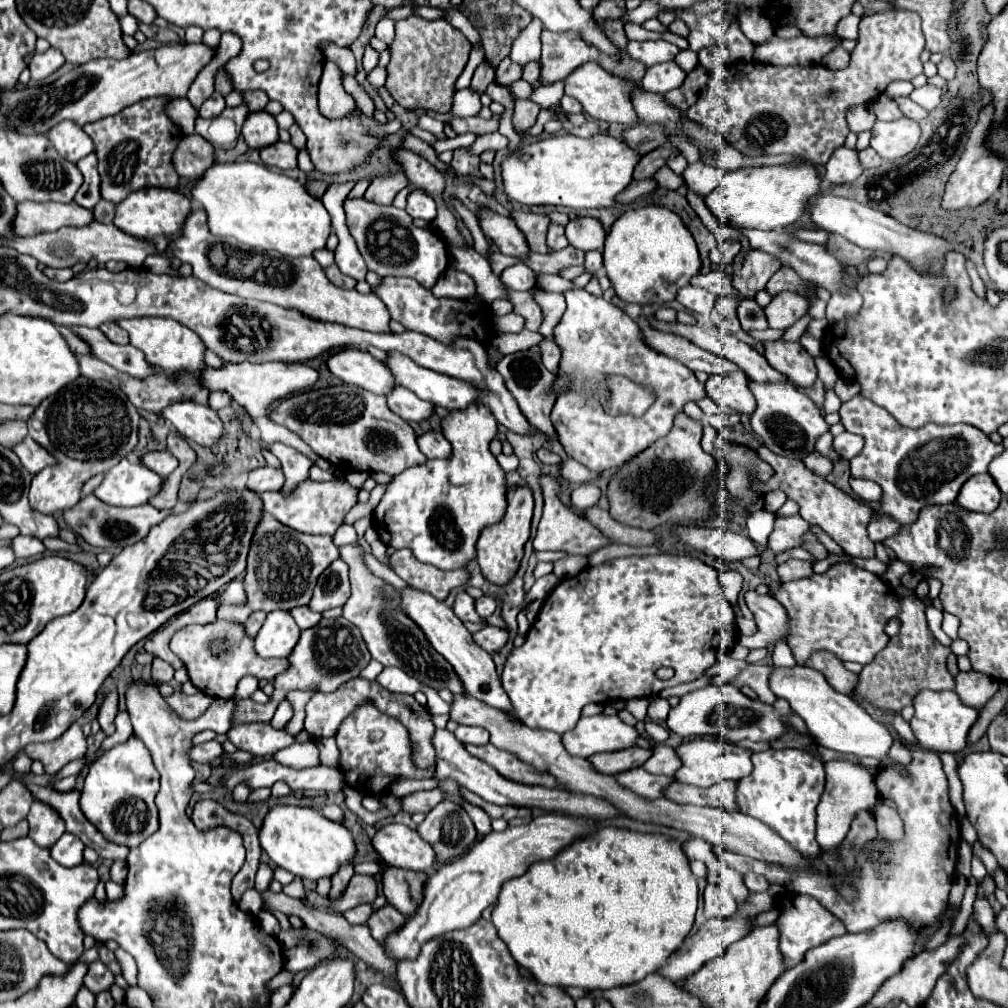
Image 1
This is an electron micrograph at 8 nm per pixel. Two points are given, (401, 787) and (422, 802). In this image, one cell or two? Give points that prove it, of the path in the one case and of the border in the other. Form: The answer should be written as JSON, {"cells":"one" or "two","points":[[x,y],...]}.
{"cells":"two","points":[[399,799],[401,799],[401,797],[404,797],[405,795],[411,794],[412,792],[417,792],[418,790],[431,790],[437,787]]}

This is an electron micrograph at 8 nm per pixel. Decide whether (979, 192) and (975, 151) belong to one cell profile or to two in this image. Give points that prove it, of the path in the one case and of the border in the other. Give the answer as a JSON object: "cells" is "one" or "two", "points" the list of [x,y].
{"cells":"one","points":[[965,172]]}

